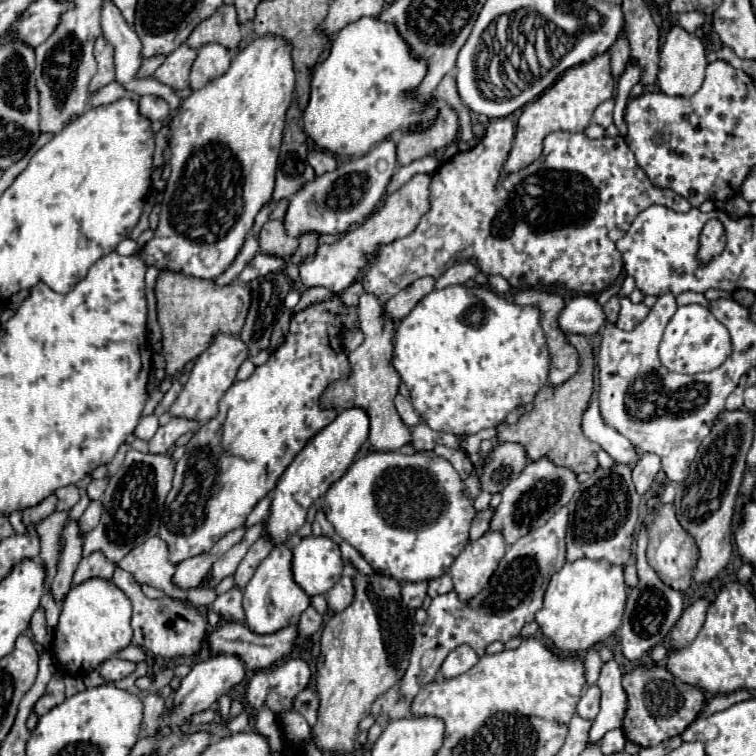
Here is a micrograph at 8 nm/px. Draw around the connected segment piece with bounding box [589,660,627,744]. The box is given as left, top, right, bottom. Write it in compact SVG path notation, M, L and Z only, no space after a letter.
M615 660L603 664L597 686L601 688L601 710L589 730L591 744L601 742L607 732L621 728L627 710L627 694L621 686L621 670Z

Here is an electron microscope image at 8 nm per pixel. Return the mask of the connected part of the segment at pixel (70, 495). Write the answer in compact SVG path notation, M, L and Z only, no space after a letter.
M63 486L55 492L55 496L59 498L57 510L71 510L77 502L79 502L79 490L77 486Z

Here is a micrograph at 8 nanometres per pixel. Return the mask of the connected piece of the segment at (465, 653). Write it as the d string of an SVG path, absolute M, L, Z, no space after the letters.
M461 644L453 652L449 652L449 656L445 658L445 662L441 664L441 674L445 678L461 676L467 670L471 670L477 664L477 660L479 660L479 656L473 652L473 648L467 644Z

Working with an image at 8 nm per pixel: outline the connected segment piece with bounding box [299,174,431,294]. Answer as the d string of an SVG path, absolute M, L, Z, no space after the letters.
M415 174L405 186L401 186L397 192L393 192L387 198L387 202L381 210L371 214L361 226L351 228L349 234L345 234L333 246L319 246L315 260L301 264L301 268L299 268L301 282L307 288L323 286L323 288L331 290L333 294L341 294L357 278L359 270L365 268L373 260L375 250L379 246L391 244L393 240L399 240L399 238L405 238L417 228L421 216L427 214L431 208L429 186L431 186L431 174Z

